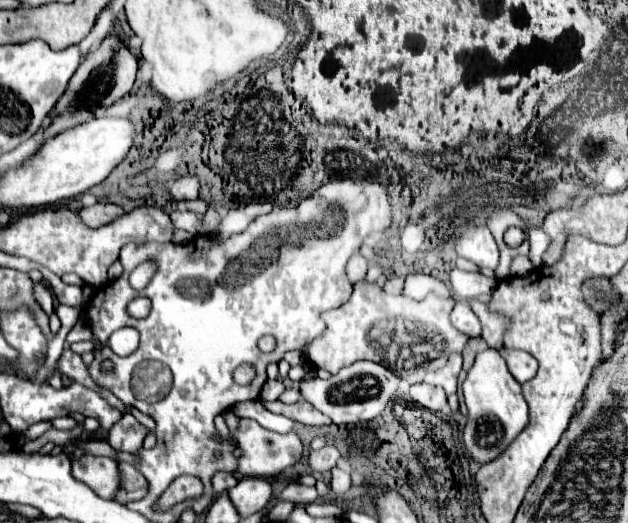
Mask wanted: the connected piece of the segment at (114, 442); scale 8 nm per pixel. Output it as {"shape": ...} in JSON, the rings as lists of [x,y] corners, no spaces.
{"shape":[[[126,412],[118,424],[114,424],[114,428],[110,428],[108,432],[108,444],[114,450],[122,450],[122,452],[136,452],[142,446],[142,440],[146,438],[148,428],[144,428],[130,412]]]}

